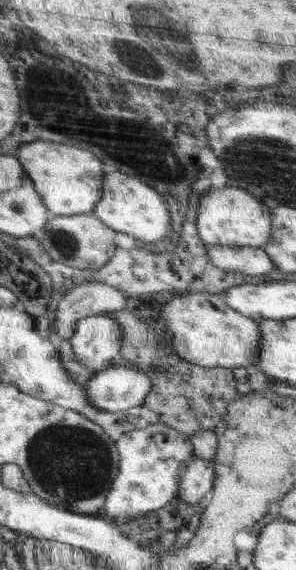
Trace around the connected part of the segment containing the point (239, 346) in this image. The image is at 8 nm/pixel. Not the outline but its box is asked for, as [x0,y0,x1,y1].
[161,292,263,368]

